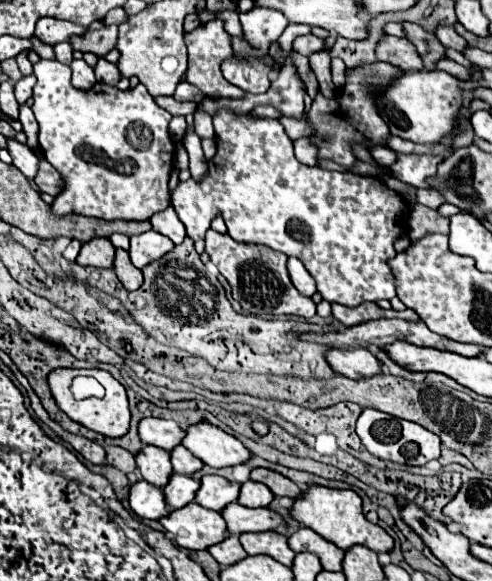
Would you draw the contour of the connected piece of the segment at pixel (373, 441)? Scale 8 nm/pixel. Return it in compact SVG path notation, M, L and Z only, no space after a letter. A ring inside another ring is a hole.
M364 408L362 414L358 416L358 422L356 422L356 434L360 436L362 444L366 446L366 450L370 454L374 454L376 458L382 458L382 460L388 460L388 462L396 462L396 464L410 464L410 466L424 466L428 460L434 460L440 456L440 438L436 434L432 434L430 430L418 426L416 422L410 422L410 420L402 420L402 418L396 418L396 416L390 416L390 414L384 414L380 410L374 410L374 408ZM406 444L418 444L418 452L414 456L406 456Z

